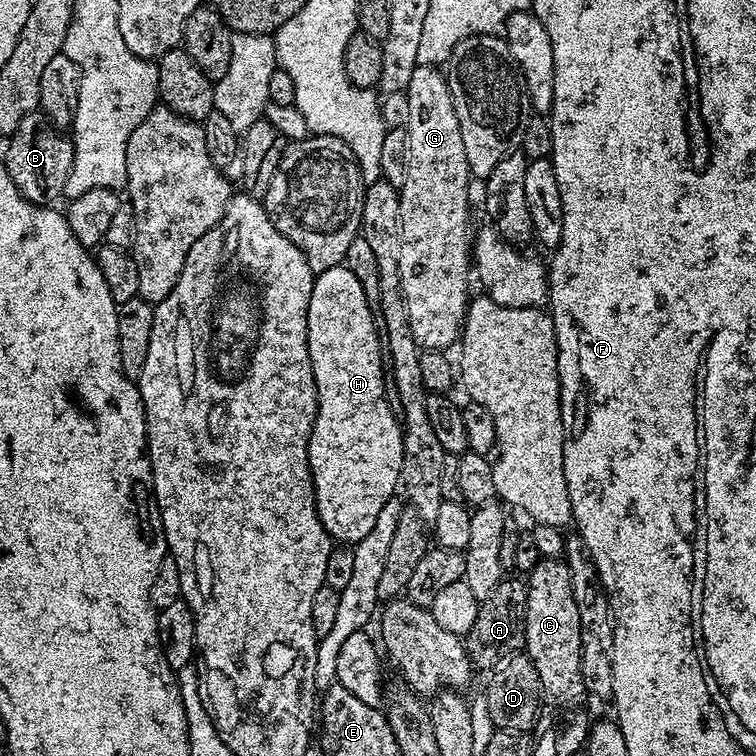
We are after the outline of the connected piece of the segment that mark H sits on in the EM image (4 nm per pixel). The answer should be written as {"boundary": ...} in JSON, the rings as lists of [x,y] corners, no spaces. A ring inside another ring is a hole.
{"boundary":[[[343,266],[319,273],[312,282],[310,306],[308,307],[308,353],[310,354],[312,373],[316,383],[316,421],[312,427],[312,437],[308,443],[308,461],[312,471],[312,485],[316,491],[318,518],[324,529],[327,530],[329,537],[344,546],[354,546],[362,538],[366,538],[366,534],[370,534],[374,522],[378,519],[379,512],[382,511],[382,506],[388,500],[393,499],[397,495],[396,490],[398,491],[401,487],[403,434],[401,421],[390,410],[390,406],[384,397],[386,364],[384,360],[383,362],[380,361],[380,350],[382,354],[382,336],[378,331],[378,320],[366,302],[366,294],[362,294],[362,282],[358,282],[358,278],[354,278],[354,274],[350,274],[350,270]]]}

